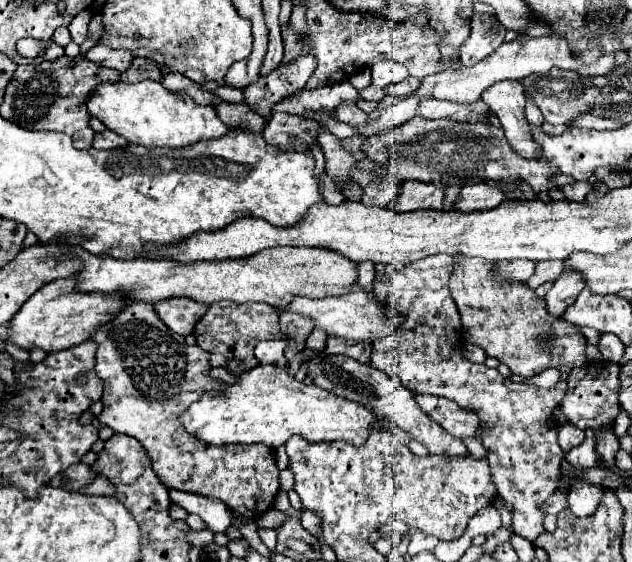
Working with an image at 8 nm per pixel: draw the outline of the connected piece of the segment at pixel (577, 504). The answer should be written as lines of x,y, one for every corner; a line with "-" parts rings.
576,482
568,492
568,510
572,514
590,516
598,508
602,498
602,486
592,486
586,482

